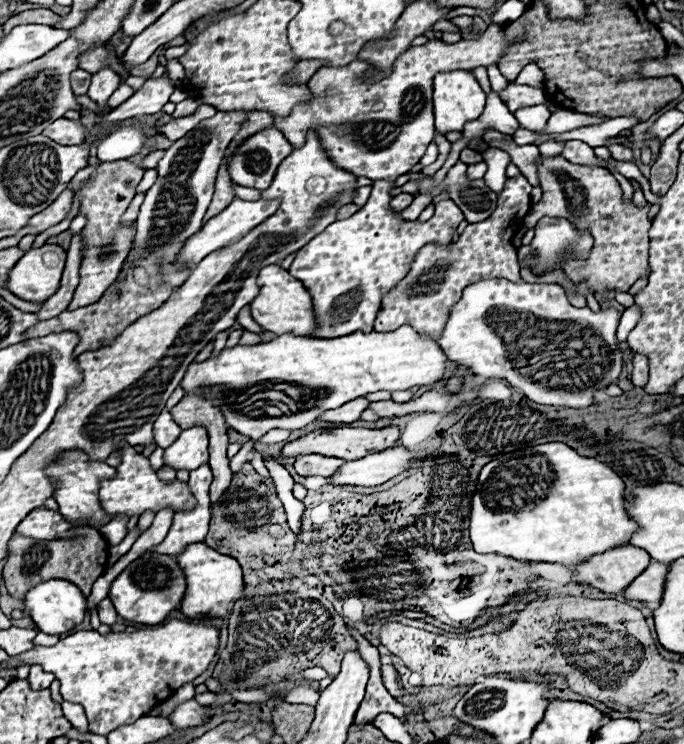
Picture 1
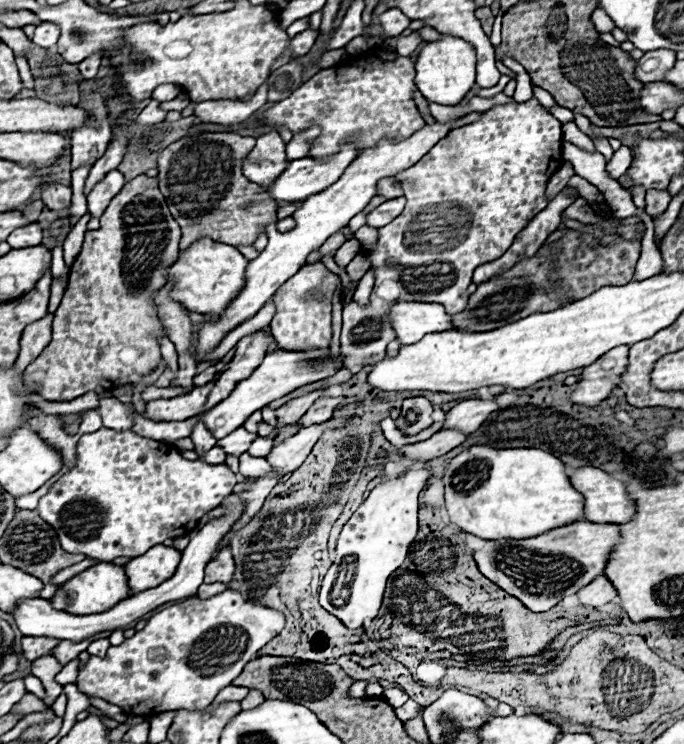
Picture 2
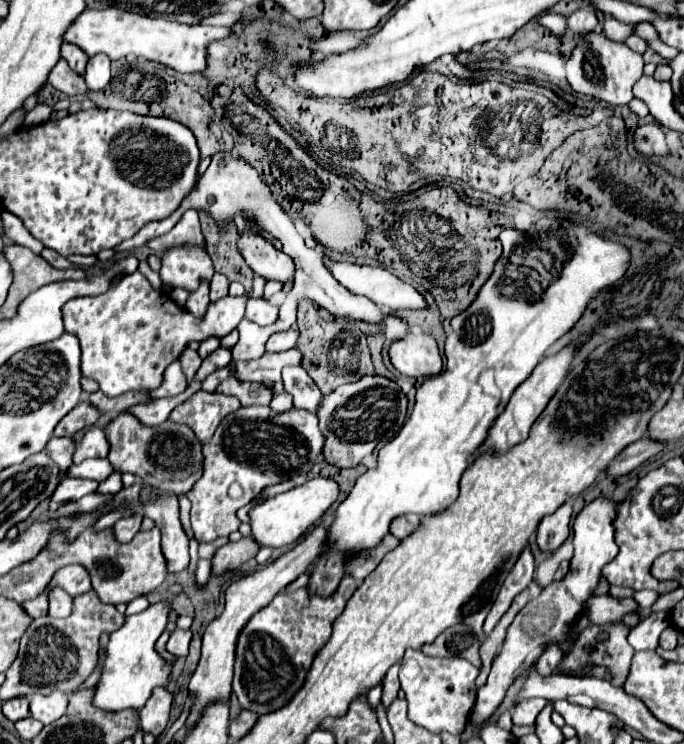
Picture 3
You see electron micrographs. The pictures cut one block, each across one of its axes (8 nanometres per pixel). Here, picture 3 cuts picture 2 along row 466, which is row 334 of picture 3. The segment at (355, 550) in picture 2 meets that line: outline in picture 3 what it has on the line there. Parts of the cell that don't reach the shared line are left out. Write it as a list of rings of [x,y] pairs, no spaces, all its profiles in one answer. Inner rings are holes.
[[[406,334],[402,340],[396,340],[390,344],[388,348],[388,356],[392,366],[404,374],[404,376],[412,376],[412,378],[426,378],[426,376],[436,376],[442,372],[442,356],[438,352],[436,340],[430,334]]]

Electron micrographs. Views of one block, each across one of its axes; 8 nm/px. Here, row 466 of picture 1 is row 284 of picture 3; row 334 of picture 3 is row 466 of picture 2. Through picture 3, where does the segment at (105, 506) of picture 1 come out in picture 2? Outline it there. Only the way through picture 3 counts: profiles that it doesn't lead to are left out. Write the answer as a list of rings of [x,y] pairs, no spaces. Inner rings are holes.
[[[100,428],[92,434],[84,434],[76,446],[78,462],[66,472],[50,492],[40,500],[38,512],[58,534],[62,548],[70,554],[86,554],[100,562],[110,562],[118,556],[140,556],[166,538],[186,536],[196,528],[198,520],[222,504],[232,494],[238,476],[228,470],[226,464],[210,466],[202,460],[190,462],[182,458],[182,452],[174,444],[142,438],[134,432],[112,432]]]

